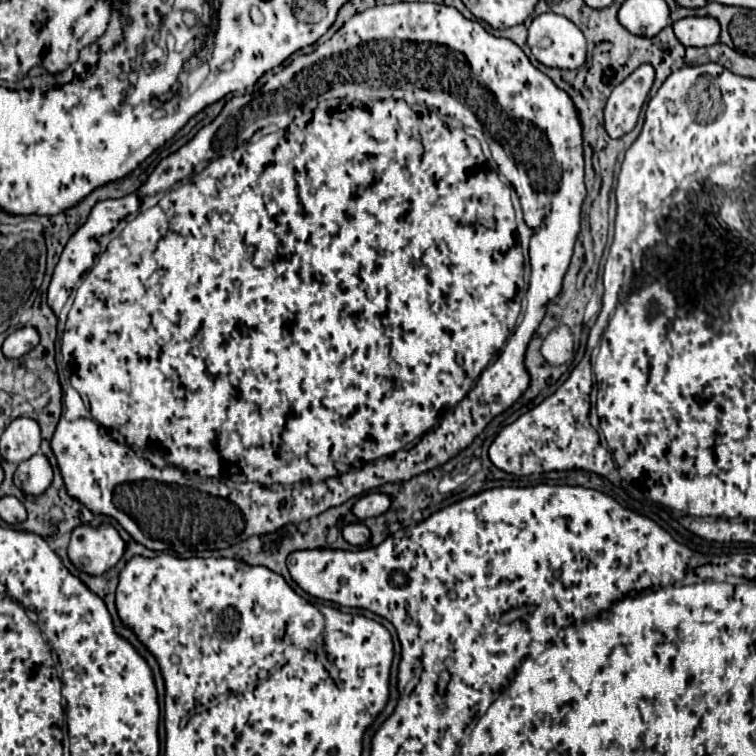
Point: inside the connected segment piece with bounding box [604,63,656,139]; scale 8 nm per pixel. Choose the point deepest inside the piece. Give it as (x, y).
(623, 107)

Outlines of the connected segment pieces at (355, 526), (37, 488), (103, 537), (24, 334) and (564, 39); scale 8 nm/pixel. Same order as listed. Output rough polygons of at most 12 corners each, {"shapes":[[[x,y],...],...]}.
{"shapes":[[[348,523],[342,535],[350,545],[364,545],[370,531],[364,523]],[[44,453],[22,461],[14,483],[24,493],[40,495],[52,483]],[[110,523],[72,531],[68,557],[90,575],[120,561],[124,541]],[[22,327],[6,337],[2,351],[16,359],[38,345],[38,331]],[[542,13],[528,47],[546,67],[578,69],[586,39],[566,17]]]}

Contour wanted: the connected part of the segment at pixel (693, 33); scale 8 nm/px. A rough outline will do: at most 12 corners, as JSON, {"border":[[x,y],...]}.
{"border":[[684,17],[672,23],[686,47],[718,41],[714,17]]}

